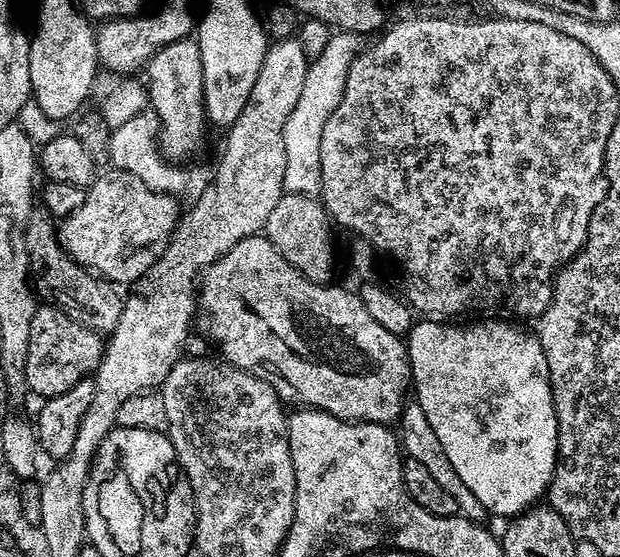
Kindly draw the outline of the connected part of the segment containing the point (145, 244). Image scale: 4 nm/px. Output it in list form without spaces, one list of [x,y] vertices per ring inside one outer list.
[[[111,169],[111,174],[95,177],[86,190],[86,199],[76,212],[72,212],[61,223],[60,238],[64,250],[74,262],[89,268],[95,275],[101,276],[113,284],[127,282],[133,284],[152,268],[152,264],[166,251],[166,246],[174,234],[174,228],[180,221],[178,214],[179,199],[173,194],[161,194],[140,180],[140,176],[129,174],[126,170]]]

